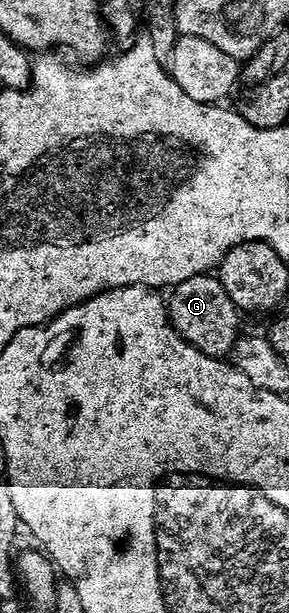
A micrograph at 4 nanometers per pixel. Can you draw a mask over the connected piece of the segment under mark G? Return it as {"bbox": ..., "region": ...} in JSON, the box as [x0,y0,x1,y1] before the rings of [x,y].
{"bbox":[166,274,242,359],"region":[[[215,274],[186,277],[186,281],[175,283],[167,292],[166,306],[172,328],[187,343],[194,345],[194,349],[206,353],[211,359],[227,356],[236,338],[242,334],[242,312],[234,305],[234,301],[230,301],[230,293],[226,293],[222,281]]]}

